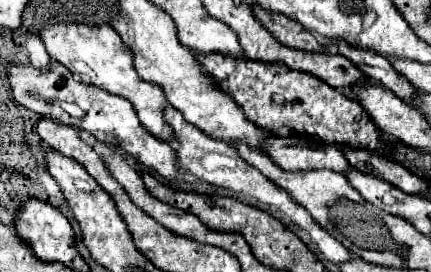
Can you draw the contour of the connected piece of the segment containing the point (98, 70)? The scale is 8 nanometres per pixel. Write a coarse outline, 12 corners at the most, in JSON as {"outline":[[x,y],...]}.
{"outline":[[52,22],[50,58],[80,82],[130,100],[162,140],[164,92],[140,80],[112,26]]}

